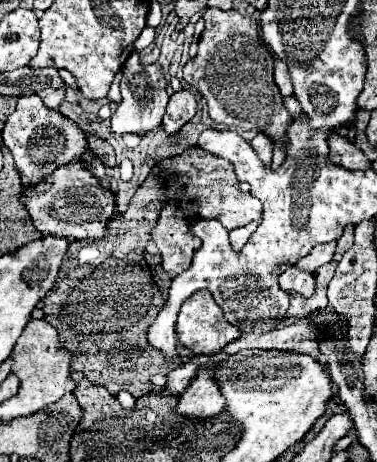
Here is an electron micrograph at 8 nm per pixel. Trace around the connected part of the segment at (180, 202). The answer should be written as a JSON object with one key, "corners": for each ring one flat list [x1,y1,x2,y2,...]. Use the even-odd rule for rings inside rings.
{"corners":[[200,146,186,148,182,154,172,158,162,158,154,162,158,172,174,178,174,182,166,184,166,204,160,212,158,226,152,232,152,240,160,248,162,254,162,268,172,274,182,274,192,256,201,246,201,240,192,236,190,228,194,220,218,220,226,230,231,231,240,226,250,224,262,216,262,202,252,194,244,194,240,190,240,182,234,174,232,164,216,164,216,158,202,150],[190,170,192,176,190,176]]}

